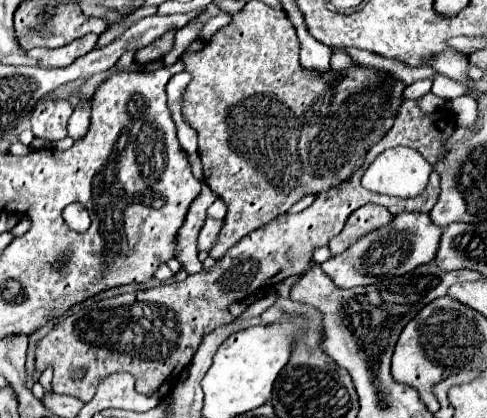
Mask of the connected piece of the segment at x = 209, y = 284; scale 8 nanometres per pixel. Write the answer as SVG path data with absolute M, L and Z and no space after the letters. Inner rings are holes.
M404 101L400 105L400 111L394 119L392 129L376 143L372 145L372 149L366 153L364 165L352 173L350 179L342 181L340 185L316 193L316 199L310 207L306 207L304 211L292 215L292 213L284 213L280 217L276 217L274 221L262 225L260 229L252 231L250 235L246 235L242 241L238 241L232 249L226 251L226 255L222 259L216 261L216 265L212 269L204 269L196 275L188 275L186 281L178 283L170 283L170 285L160 285L154 289L146 289L146 291L134 291L134 293L124 293L112 299L104 299L98 301L90 307L84 307L68 317L64 317L42 341L38 341L38 349L36 349L36 379L40 377L40 373L50 365L54 367L54 379L52 379L52 389L54 393L64 393L64 395L72 395L80 401L90 401L94 397L96 387L100 385L102 379L106 379L108 375L116 373L116 371L126 371L132 373L136 379L136 391L142 395L154 395L158 399L168 397L168 393L172 393L172 389L178 383L180 373L190 365L196 349L200 347L200 343L204 341L204 337L208 333L212 333L216 327L222 327L228 323L228 305L232 301L242 301L246 295L258 291L258 289L266 289L266 287L274 287L276 283L280 283L282 279L290 277L290 275L300 275L310 259L314 249L328 245L344 227L348 215L358 209L362 203L366 201L374 201L374 203L382 203L384 207L388 207L392 213L408 213L408 211L416 211L416 213L430 213L432 207L438 201L440 195L440 175L436 171L432 171L432 183L428 183L428 187L424 189L424 193L420 193L416 199L394 199L388 195L376 195L372 191L366 191L360 185L360 177L366 171L368 163L372 163L372 159L380 153L386 151L388 147L394 145L406 145L406 147L414 147L422 157L426 157L426 161L430 165L436 165L438 159L444 153L444 145L450 139L450 135L456 131L456 119L452 119L454 115L446 109L440 109L432 115L426 115L420 107L418 101ZM74 371L82 371L84 375L80 379L72 379Z

